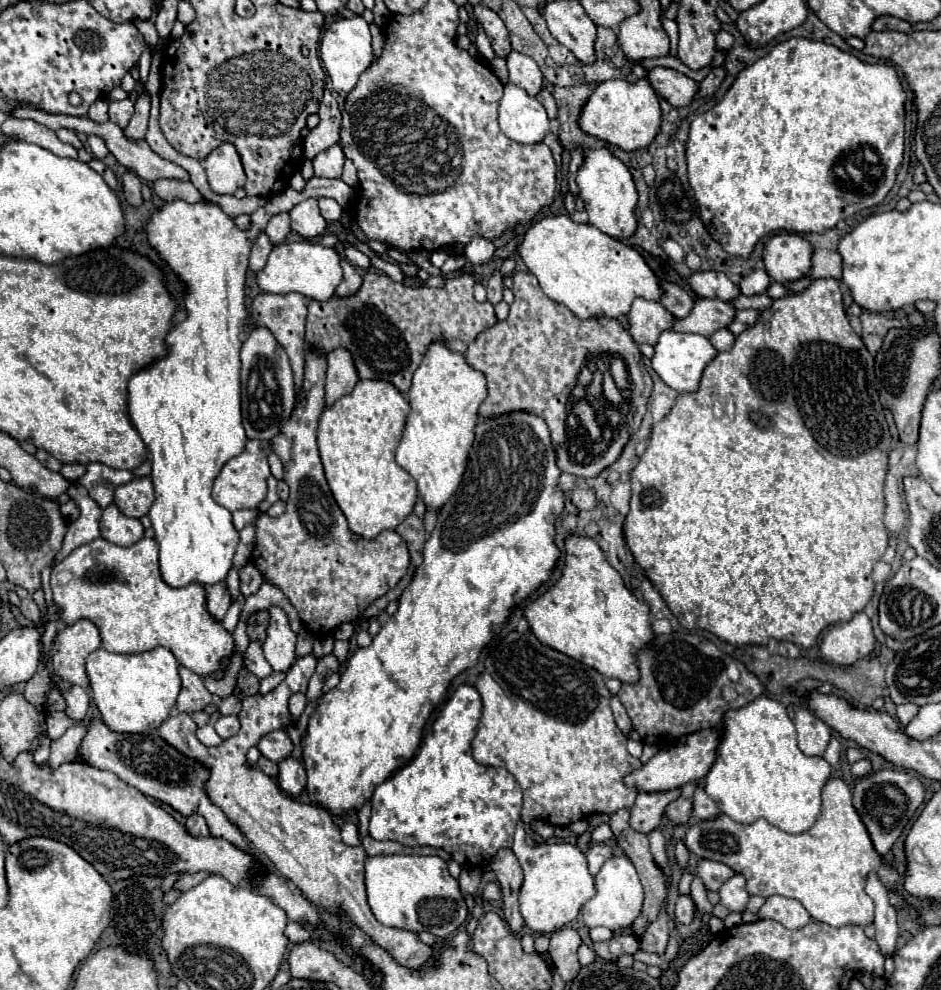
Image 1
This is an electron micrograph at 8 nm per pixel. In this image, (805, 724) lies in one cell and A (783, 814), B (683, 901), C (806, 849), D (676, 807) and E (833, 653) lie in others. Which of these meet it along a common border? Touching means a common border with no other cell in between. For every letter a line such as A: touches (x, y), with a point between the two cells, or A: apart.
A: touches (798, 746)
B: apart
C: apart
D: apart
E: apart

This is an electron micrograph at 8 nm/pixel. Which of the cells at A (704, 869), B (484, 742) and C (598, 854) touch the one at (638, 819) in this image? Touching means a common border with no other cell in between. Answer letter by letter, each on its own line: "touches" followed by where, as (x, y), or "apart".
A: apart
B: touches (634, 800)
C: apart

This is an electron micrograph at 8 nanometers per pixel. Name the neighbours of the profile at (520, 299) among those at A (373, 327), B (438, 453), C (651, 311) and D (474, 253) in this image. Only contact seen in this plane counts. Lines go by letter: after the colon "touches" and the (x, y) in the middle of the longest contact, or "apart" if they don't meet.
A: touches (478, 334)
B: touches (485, 378)
C: touches (632, 338)
D: apart

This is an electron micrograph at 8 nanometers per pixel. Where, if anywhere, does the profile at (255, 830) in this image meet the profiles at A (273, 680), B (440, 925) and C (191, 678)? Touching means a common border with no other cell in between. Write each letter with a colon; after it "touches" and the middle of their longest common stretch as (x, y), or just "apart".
A: touches (275, 687)
B: touches (371, 909)
C: touches (183, 712)

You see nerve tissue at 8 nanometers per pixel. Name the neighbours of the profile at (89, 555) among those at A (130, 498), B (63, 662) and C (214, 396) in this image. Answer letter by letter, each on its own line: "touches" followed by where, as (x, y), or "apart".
A: apart
B: touches (91, 622)
C: touches (161, 573)

